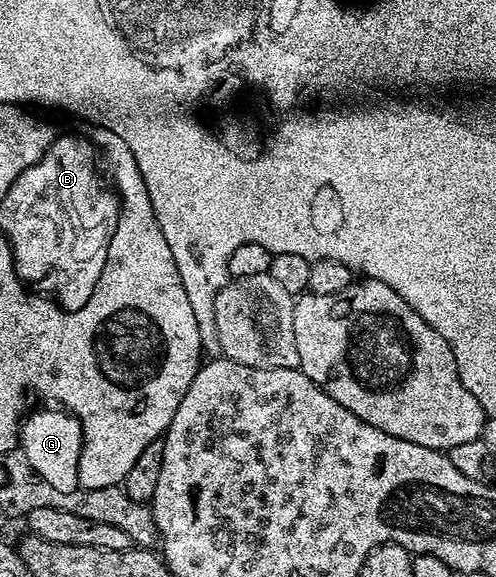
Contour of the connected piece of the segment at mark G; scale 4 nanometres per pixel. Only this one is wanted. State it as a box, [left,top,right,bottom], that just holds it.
[18,408,84,493]

